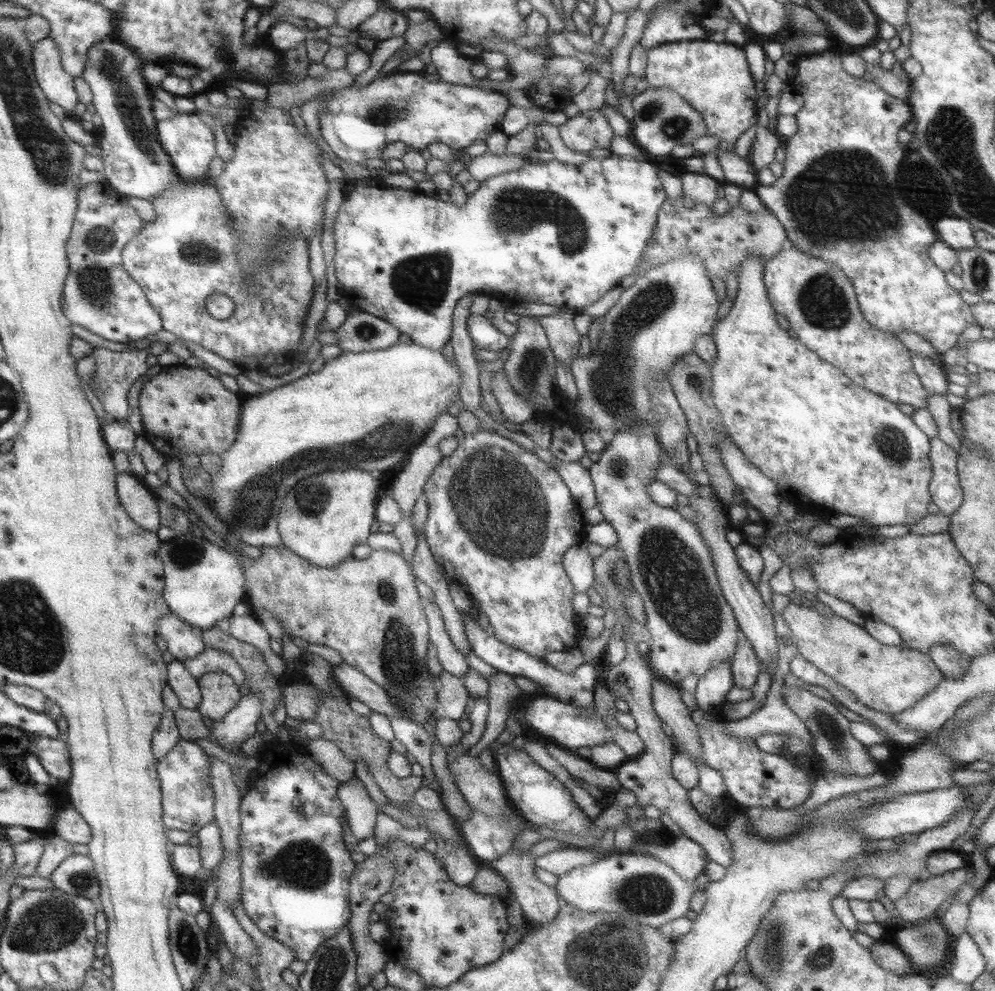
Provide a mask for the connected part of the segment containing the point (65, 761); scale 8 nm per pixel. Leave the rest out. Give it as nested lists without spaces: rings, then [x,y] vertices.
[[[36,735],[32,753],[39,758],[40,764],[50,776],[55,776],[60,782],[67,782],[72,776],[71,760],[67,742],[64,739]]]

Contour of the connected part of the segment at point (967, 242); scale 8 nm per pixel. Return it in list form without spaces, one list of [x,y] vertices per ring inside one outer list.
[[[946,216],[946,218],[940,218],[933,227],[938,230],[940,238],[957,251],[977,245],[973,226],[963,218]]]

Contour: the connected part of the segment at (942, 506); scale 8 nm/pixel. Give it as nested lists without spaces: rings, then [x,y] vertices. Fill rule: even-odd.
[[[930,438],[929,458],[932,464],[930,492],[940,512],[952,516],[961,507],[964,491],[957,472],[959,453],[940,438]]]

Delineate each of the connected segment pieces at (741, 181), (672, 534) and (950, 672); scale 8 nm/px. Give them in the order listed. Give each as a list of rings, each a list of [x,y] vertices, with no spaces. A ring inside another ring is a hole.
[[[735,150],[720,151],[717,159],[728,182],[746,189],[754,189],[758,186],[757,171]]]
[[[632,425],[628,429],[622,429],[600,455],[600,460],[594,462],[589,469],[597,496],[597,507],[603,514],[603,520],[612,524],[618,534],[619,542],[615,546],[625,558],[631,586],[640,594],[645,606],[645,625],[651,632],[646,657],[651,672],[678,686],[690,675],[700,680],[713,666],[732,662],[742,631],[733,608],[723,595],[715,572],[713,554],[702,540],[702,534],[698,532],[695,522],[682,516],[674,506],[656,504],[647,491],[647,486],[655,482],[656,467],[664,460],[654,428],[650,425]]]
[[[935,644],[930,649],[929,655],[942,672],[943,678],[950,680],[958,680],[958,677],[966,675],[972,659],[967,653],[960,652],[951,644]]]

